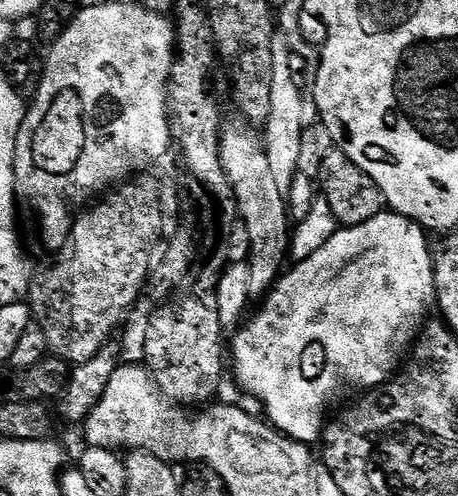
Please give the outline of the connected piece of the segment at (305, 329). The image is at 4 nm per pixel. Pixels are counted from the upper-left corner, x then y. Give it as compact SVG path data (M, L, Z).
M382 210L379 215L371 217L367 222L363 222L362 224L350 224L348 226L341 226L336 229L336 232L331 238L328 238L327 242L323 242L321 246L318 248L312 249L308 253L310 255L306 258L306 260L301 260L298 262L297 265L294 266L293 269L290 270L289 273L286 274L285 277L278 279L276 283L277 284L273 288L273 293L270 294L269 297L265 300L265 305L262 306L261 309L258 310L257 313L254 314L253 317L250 318L249 321L246 319L244 323L240 325L232 333L231 336L231 360L233 356L233 376L235 379L237 379L237 384L239 387L242 388L245 392L250 392L251 395L254 396L255 399L258 400L259 403L262 404L263 407L265 407L265 413L263 413L264 419L268 421L272 427L276 428L278 432L281 433L282 436L287 436L291 440L297 441L299 444L304 444L306 446L313 446L313 443L320 441L322 439L325 426L327 423L327 415L325 416L325 411L328 410L329 407L332 406L332 404L337 404L340 402L340 400L348 401L350 397L349 395L352 394L352 392L357 392L356 394L364 394L374 388L381 387L382 384L385 383L386 380L390 379L402 367L403 361L406 359L407 353L412 349L413 347L413 341L416 340L418 332L421 331L421 325L426 323L427 317L430 315L429 312L429 304L430 308L431 305L434 303L435 300L435 289L433 286L433 262L435 259L434 253L431 251L429 253L429 248L427 245L425 245L425 236L426 233L422 231L420 227L414 221L409 220L406 218L406 216L398 216L396 212L392 210Z

